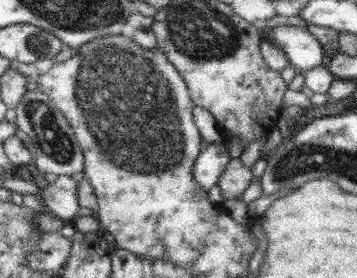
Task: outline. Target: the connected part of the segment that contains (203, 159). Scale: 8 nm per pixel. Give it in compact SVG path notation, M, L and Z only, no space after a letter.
M223 141L219 144L208 143L198 156L194 164L194 177L196 181L209 189L220 182L221 174L224 174L226 166L232 160L232 155L228 149L228 144Z

